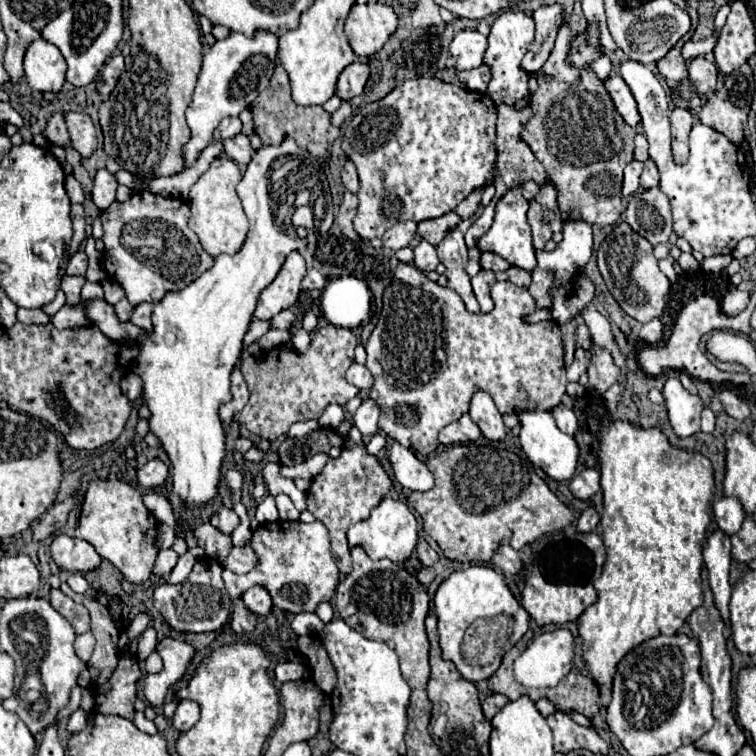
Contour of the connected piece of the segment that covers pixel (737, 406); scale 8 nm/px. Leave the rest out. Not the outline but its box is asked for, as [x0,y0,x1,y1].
[719,390,749,420]

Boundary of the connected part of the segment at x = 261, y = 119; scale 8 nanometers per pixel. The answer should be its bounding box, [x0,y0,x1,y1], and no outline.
[249,64,331,160]

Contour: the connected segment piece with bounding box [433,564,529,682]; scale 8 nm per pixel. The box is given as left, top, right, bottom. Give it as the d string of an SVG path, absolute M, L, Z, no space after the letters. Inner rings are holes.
M471 565L467 570L457 570L453 572L447 580L441 582L441 586L437 588L435 592L435 614L437 614L437 622L439 622L439 646L441 646L441 652L443 652L443 658L445 660L451 660L459 674L469 680L469 682L481 682L481 680L487 680L495 674L495 670L499 668L501 660L497 658L493 664L489 666L483 666L483 668L475 668L475 666L469 666L463 656L461 656L461 640L463 640L463 632L465 628L477 620L477 618L491 618L495 614L509 614L513 616L515 620L515 626L513 626L513 636L511 636L511 644L519 642L519 638L527 632L527 626L529 626L529 614L525 612L525 608L515 600L515 596L511 594L511 590L507 588L505 584L505 578L503 574L495 572L493 568L489 566Z

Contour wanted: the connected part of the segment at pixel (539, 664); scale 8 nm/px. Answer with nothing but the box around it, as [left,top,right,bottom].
[515,628,569,688]

